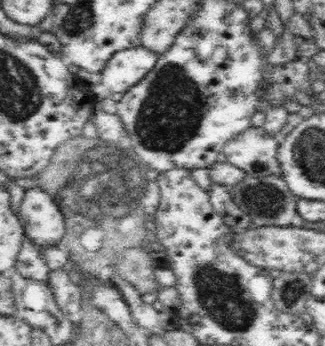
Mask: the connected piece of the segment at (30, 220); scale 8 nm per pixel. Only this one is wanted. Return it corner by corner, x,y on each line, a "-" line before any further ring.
39,187
28,189
20,207
24,233
39,247
38,251
60,245
60,239
66,232
64,216
53,198

